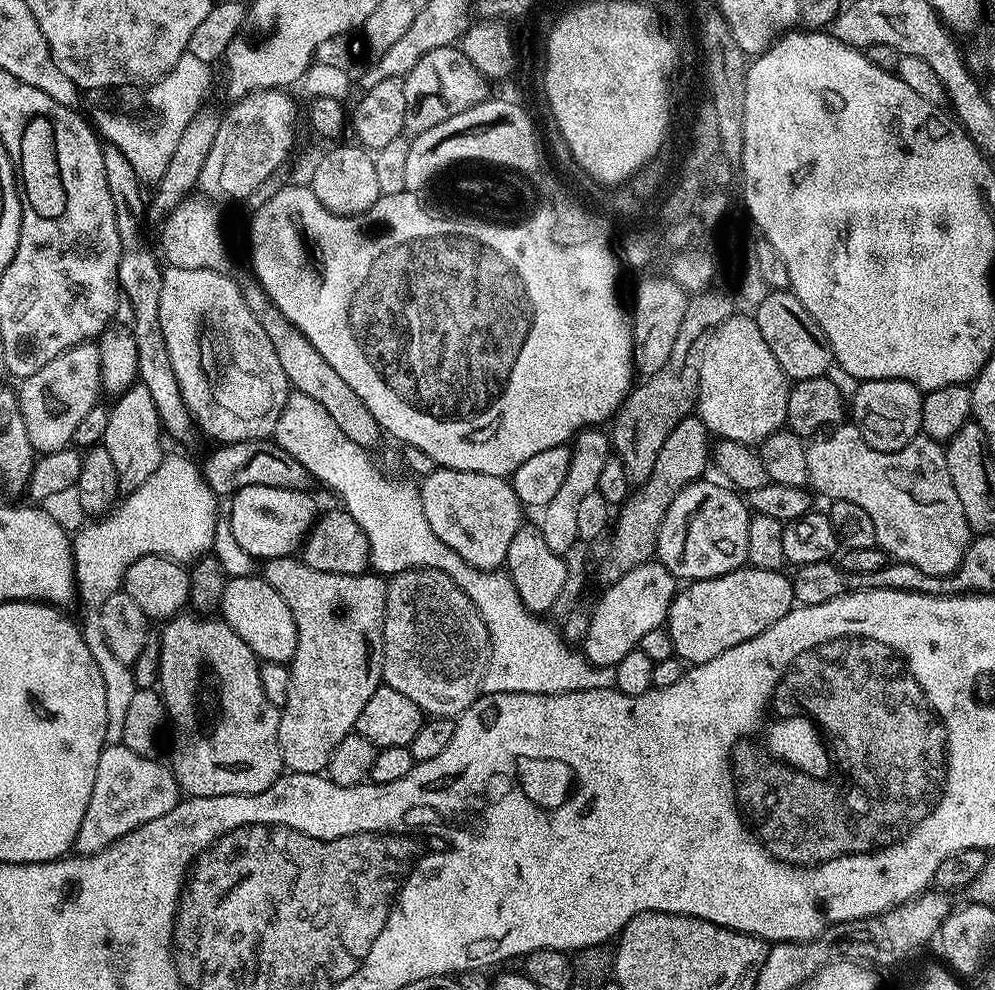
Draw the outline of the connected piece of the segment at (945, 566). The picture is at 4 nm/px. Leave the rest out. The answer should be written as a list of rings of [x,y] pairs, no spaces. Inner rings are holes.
[[[845,422],[807,445],[808,484],[828,496],[829,501],[841,500],[862,506],[862,510],[866,510],[866,514],[870,514],[870,519],[874,521],[877,545],[893,561],[901,560],[910,566],[918,566],[918,570],[926,570],[926,574],[931,576],[945,576],[960,565],[968,541],[973,539],[974,534],[968,529],[966,514],[962,514],[962,502],[958,502],[954,482],[950,482],[944,449],[945,445],[941,441],[919,434],[897,452],[883,452],[868,445],[854,423]]]

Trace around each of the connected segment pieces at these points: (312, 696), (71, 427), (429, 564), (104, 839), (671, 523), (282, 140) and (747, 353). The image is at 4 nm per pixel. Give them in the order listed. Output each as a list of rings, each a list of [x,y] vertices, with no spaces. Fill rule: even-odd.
[[[295,555],[274,558],[273,560],[263,561],[262,579],[278,594],[282,594],[282,602],[290,606],[290,614],[294,614],[296,623],[296,652],[290,661],[290,694],[286,698],[286,706],[280,714],[278,722],[278,746],[284,759],[284,767],[288,772],[301,772],[302,774],[320,774],[327,769],[330,762],[330,754],[342,742],[342,738],[353,735],[358,714],[362,714],[362,709],[366,702],[370,702],[370,694],[378,690],[382,683],[382,654],[384,653],[384,611],[386,610],[386,594],[388,593],[388,580],[380,574],[326,574],[322,570],[314,570],[304,564],[303,559]]]
[[[85,342],[74,346],[70,350],[66,350],[62,354],[58,354],[58,358],[50,358],[50,362],[46,362],[46,366],[42,366],[42,370],[34,370],[34,374],[23,377],[19,381],[18,395],[20,397],[20,405],[22,406],[22,420],[26,422],[26,434],[30,434],[30,442],[37,453],[43,454],[52,451],[62,450],[72,444],[74,438],[74,430],[78,430],[78,422],[82,422],[82,418],[86,418],[86,414],[90,414],[90,410],[97,407],[99,396],[102,396],[102,352],[95,343]]]
[[[293,391],[289,395],[286,406],[282,410],[282,418],[278,418],[274,439],[282,446],[282,450],[286,450],[286,454],[298,458],[298,462],[302,462],[302,466],[306,466],[313,481],[320,483],[321,480],[330,491],[336,492],[337,498],[344,503],[341,504],[343,511],[350,513],[354,522],[358,522],[358,526],[362,526],[362,534],[366,534],[370,546],[368,558],[371,567],[377,573],[395,574],[411,568],[433,568],[447,574],[454,582],[454,586],[458,586],[458,590],[462,590],[462,594],[466,594],[466,598],[470,598],[470,602],[474,602],[482,622],[486,622],[486,630],[492,647],[488,659],[488,669],[484,675],[484,692],[517,692],[518,694],[553,696],[563,692],[606,690],[616,687],[615,668],[596,668],[589,664],[579,651],[569,650],[561,633],[557,629],[555,632],[544,621],[547,619],[529,612],[527,606],[518,598],[518,590],[512,579],[508,577],[507,571],[483,572],[470,566],[470,562],[466,562],[460,554],[454,554],[454,550],[450,550],[450,546],[446,546],[446,542],[442,542],[438,538],[438,534],[434,534],[434,530],[430,530],[430,522],[426,522],[426,514],[420,505],[417,485],[415,483],[391,484],[376,469],[375,462],[368,457],[371,455],[352,442],[350,438],[346,438],[346,434],[342,434],[342,430],[338,430],[334,418],[330,418],[330,414],[326,414],[326,410],[322,410],[322,406],[318,406],[318,402],[314,402],[314,398],[306,398],[306,394],[298,391]]]
[[[123,742],[108,744],[100,751],[94,790],[76,835],[74,848],[79,855],[98,854],[118,838],[136,832],[138,826],[154,822],[154,818],[162,818],[178,807],[182,800],[180,787],[171,767],[160,762],[151,756],[134,754],[134,750],[130,750]]]
[[[708,479],[687,484],[677,494],[658,530],[655,559],[680,582],[709,580],[733,572],[748,558],[746,530],[750,509],[747,503],[731,487]]]
[[[279,88],[251,92],[220,116],[218,135],[214,146],[210,146],[210,154],[206,154],[198,185],[207,199],[243,202],[274,170],[285,167],[284,159],[296,140],[296,104],[288,95]]]
[[[737,314],[712,329],[699,349],[698,367],[700,385],[694,412],[708,427],[709,433],[713,437],[758,446],[766,438],[770,438],[772,434],[781,431],[787,425],[790,381],[788,375],[782,370],[782,366],[778,366],[778,358],[774,358],[774,354],[770,354],[770,346],[766,346],[766,338],[762,338],[762,330],[758,330],[756,321],[751,315]]]

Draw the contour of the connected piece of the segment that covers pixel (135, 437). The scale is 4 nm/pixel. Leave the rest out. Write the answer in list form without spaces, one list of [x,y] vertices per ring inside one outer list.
[[[129,390],[119,393],[115,400],[116,405],[108,408],[110,426],[106,426],[102,446],[109,452],[110,458],[114,458],[114,470],[118,470],[118,486],[121,493],[127,494],[138,490],[138,486],[142,486],[142,482],[146,482],[146,478],[158,470],[166,455],[165,437],[158,418],[158,406],[154,406],[154,398],[150,398],[148,392]]]

